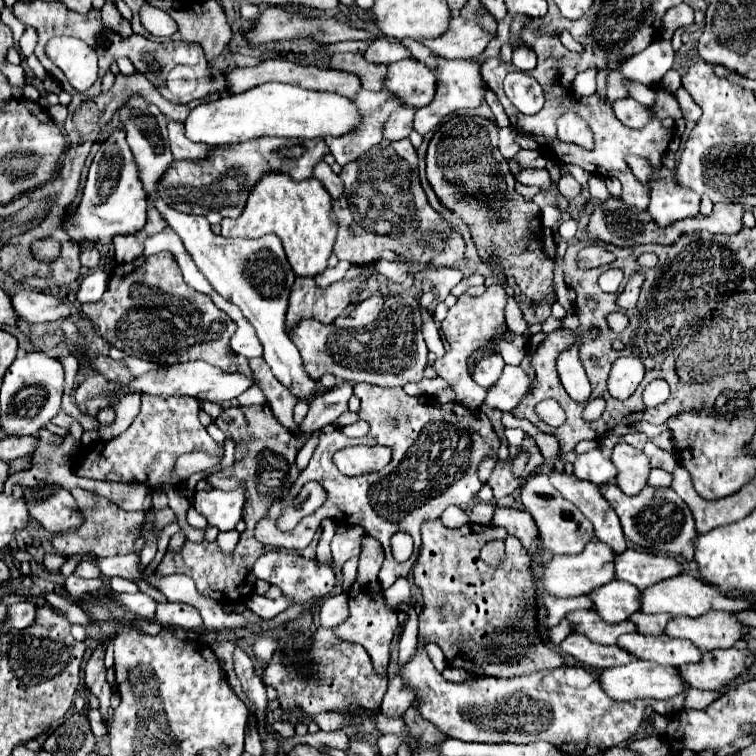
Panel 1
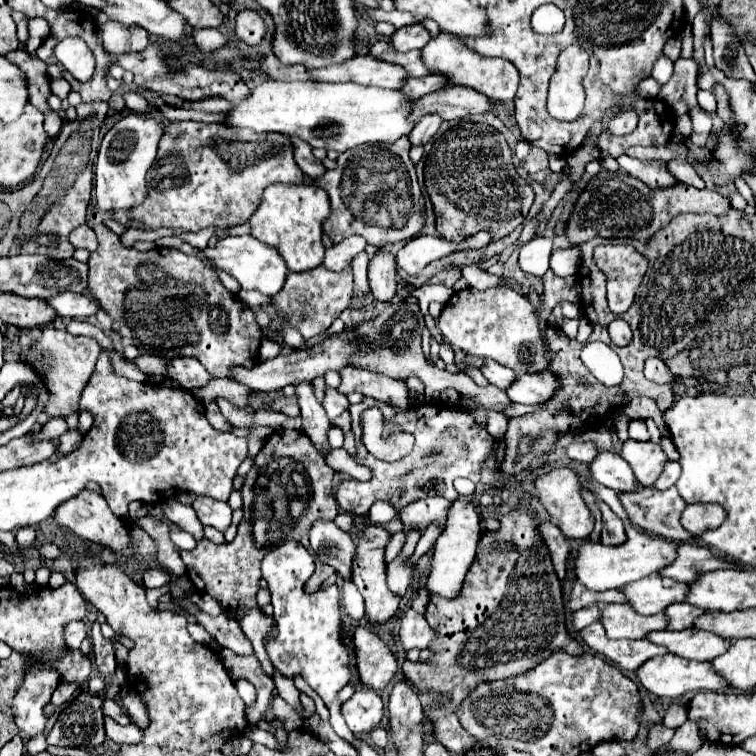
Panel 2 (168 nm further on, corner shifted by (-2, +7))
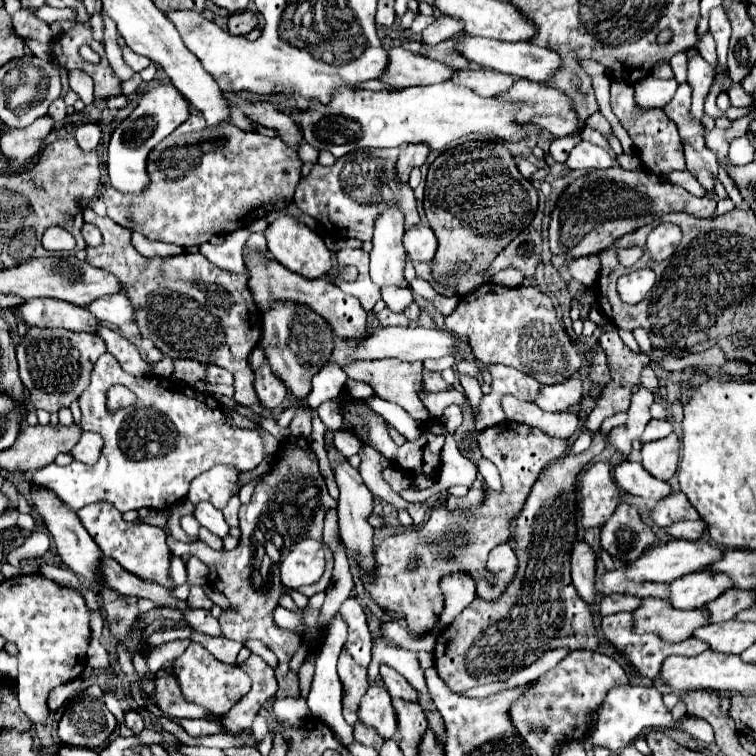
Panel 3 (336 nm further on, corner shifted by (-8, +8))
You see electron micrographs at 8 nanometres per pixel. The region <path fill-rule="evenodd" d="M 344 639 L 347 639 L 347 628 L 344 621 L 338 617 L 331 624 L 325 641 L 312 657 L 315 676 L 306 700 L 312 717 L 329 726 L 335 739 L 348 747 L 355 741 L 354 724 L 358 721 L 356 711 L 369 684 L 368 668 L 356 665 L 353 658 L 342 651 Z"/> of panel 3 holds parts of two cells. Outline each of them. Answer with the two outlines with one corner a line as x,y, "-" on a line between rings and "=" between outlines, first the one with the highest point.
338,617
331,624
325,641
323,641
322,645
319,646
312,657
315,665
315,676
313,676
311,690
306,700
312,717
314,719
319,719
323,724
329,726
335,739
339,740
343,746
348,747
355,741
354,726
347,723
342,714
343,687
336,668
339,655
343,649
344,639
347,639
347,628
346,625
344,625
344,621
=
344,651
339,655
337,672
342,682
342,714
345,721
354,726
357,723
356,711
361,697
368,689
367,667
356,665
353,658

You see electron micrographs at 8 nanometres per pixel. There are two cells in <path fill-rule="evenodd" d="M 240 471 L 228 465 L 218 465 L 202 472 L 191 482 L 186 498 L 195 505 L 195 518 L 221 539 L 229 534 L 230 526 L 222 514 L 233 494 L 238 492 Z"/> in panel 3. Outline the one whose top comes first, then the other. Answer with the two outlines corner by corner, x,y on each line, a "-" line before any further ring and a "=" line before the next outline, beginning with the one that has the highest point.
218,465
202,472
191,482
186,498
190,504
211,502
215,508
225,508
233,494
238,492
240,471
228,465
=
199,502
195,505
195,518
199,522
200,527
205,527
216,534
221,539
229,534
230,526
222,514
222,509
215,508
211,502

